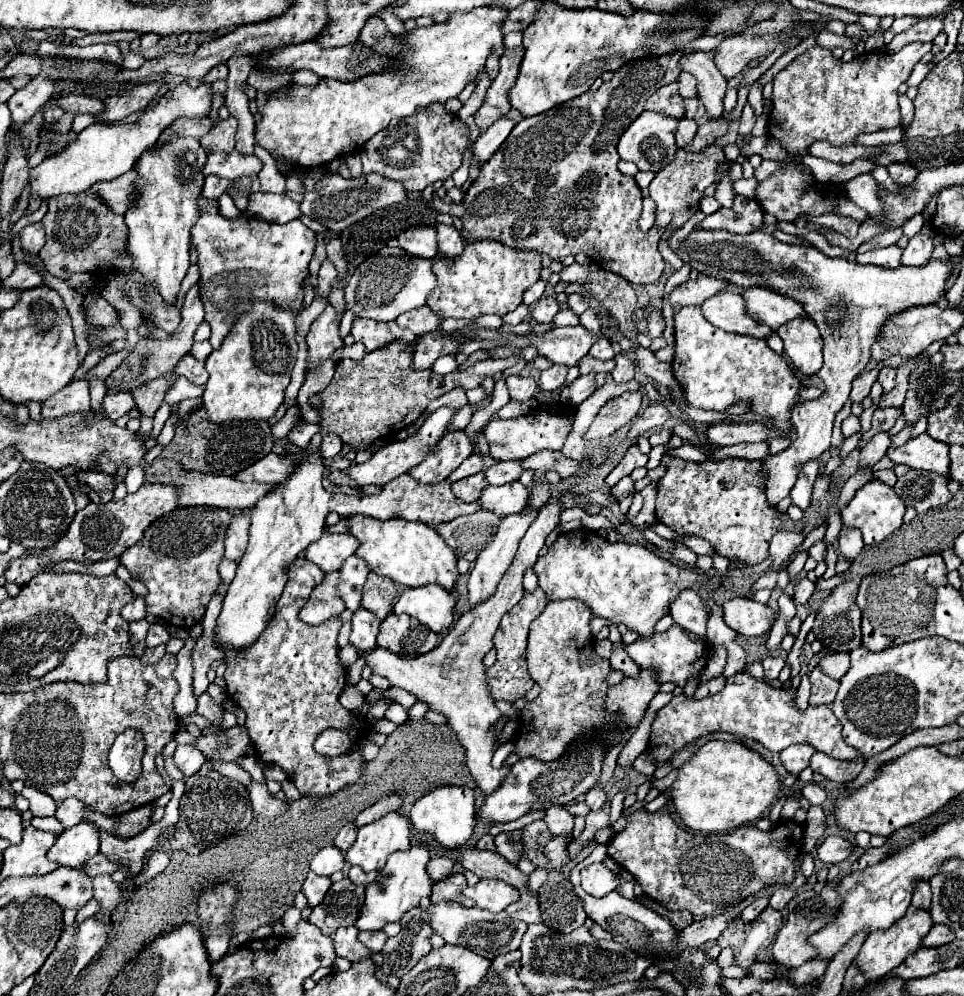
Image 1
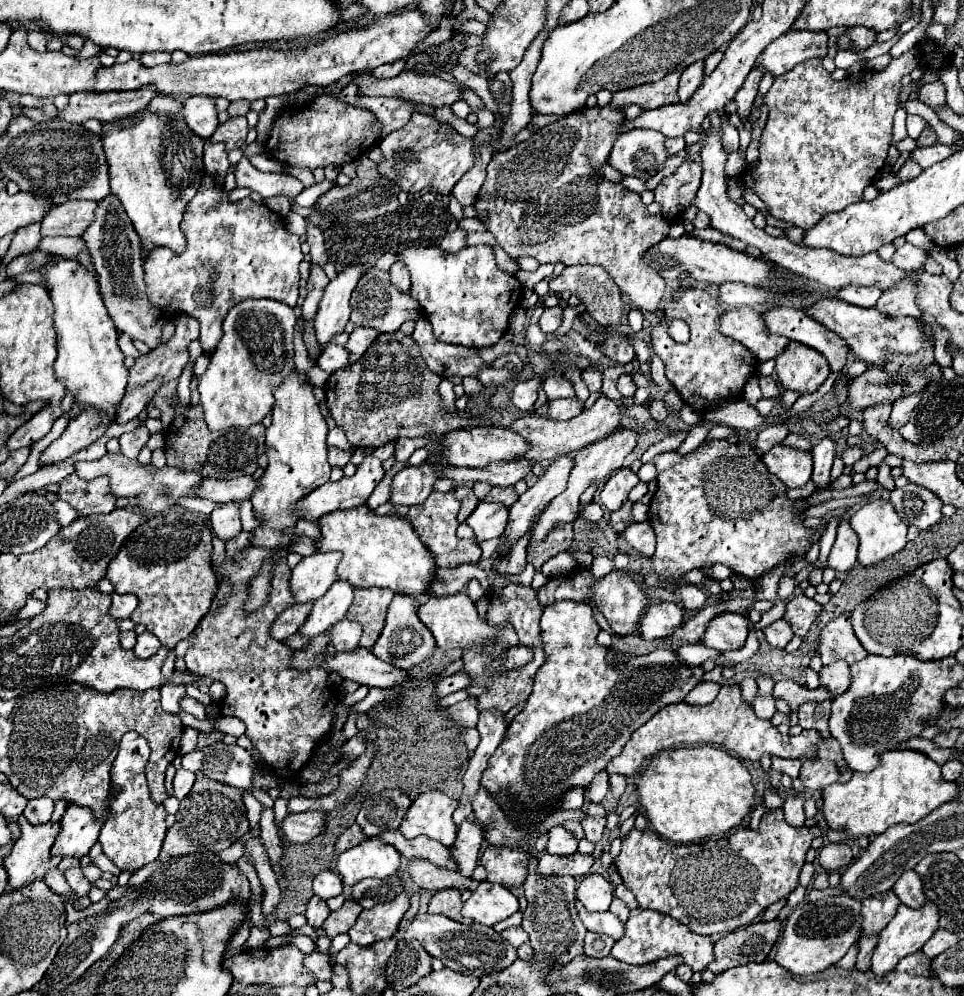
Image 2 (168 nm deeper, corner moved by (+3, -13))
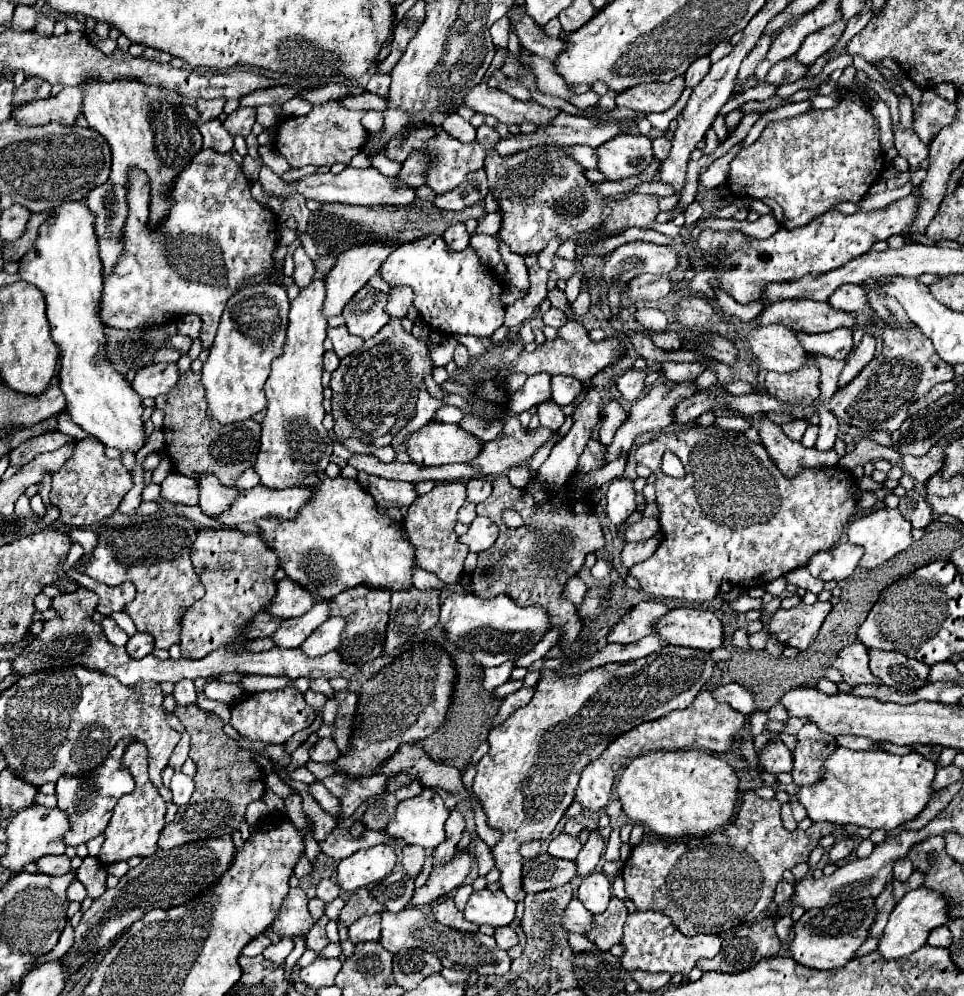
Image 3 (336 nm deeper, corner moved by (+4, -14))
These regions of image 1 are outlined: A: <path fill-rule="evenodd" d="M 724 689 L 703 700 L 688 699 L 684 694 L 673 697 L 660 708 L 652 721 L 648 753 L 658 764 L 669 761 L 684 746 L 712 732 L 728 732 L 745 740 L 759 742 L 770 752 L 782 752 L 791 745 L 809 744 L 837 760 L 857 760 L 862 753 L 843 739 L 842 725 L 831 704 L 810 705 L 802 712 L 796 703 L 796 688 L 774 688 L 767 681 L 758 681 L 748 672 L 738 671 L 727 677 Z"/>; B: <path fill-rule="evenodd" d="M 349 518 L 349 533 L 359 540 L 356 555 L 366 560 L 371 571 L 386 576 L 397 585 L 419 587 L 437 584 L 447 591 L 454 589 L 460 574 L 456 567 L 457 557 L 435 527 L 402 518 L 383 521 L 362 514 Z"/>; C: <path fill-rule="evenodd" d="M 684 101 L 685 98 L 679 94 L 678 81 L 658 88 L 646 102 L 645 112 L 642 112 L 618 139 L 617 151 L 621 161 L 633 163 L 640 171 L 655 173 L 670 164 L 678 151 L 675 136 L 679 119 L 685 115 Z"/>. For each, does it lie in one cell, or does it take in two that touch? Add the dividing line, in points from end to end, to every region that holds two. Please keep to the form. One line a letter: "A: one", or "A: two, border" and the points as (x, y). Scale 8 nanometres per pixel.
A: one
B: one
C: two, border (645, 111), (657, 111), (679, 118)

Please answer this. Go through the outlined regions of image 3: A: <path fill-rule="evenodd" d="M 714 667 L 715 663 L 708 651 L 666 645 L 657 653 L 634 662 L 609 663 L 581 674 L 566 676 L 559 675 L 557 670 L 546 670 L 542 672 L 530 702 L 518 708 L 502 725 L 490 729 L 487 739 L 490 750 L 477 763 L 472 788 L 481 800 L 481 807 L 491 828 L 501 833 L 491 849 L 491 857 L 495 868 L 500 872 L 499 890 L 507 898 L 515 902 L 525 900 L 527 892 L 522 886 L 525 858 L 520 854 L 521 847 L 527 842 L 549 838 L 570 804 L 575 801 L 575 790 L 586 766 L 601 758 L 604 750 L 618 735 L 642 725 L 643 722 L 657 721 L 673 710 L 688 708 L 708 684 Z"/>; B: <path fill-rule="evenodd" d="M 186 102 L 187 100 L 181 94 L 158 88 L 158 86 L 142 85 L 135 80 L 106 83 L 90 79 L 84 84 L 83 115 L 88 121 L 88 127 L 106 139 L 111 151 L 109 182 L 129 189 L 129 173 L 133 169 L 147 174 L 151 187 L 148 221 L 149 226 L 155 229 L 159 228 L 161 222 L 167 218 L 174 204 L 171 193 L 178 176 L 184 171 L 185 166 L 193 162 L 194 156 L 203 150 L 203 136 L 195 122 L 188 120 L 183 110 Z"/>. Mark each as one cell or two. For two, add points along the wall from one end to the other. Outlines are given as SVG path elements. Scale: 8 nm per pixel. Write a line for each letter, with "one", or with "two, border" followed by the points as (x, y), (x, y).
A: one
B: one

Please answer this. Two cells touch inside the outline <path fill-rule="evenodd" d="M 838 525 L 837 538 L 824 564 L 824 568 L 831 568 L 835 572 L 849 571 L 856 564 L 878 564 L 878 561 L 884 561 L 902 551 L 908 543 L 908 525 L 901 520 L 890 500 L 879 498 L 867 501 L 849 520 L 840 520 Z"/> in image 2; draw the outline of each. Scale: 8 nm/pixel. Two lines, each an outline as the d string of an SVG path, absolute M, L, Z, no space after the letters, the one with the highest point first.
M879 498L867 501L863 507L851 515L849 525L856 536L859 536L858 564L860 565L878 564L878 561L886 560L907 546L908 525L901 520L890 500L884 501Z
M840 520L837 527L836 539L831 553L825 561L824 568L835 572L849 571L858 564L859 536L851 529L849 520Z

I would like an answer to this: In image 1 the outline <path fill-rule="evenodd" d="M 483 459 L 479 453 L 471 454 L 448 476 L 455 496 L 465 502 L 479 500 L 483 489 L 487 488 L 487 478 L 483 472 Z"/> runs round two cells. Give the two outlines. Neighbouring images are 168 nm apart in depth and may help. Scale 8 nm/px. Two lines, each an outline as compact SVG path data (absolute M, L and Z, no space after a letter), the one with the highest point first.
M479 453L471 454L458 468L448 476L448 480L451 484L466 478L468 476L473 476L474 474L479 474L483 470L483 459Z
M482 471L479 474L474 474L454 482L454 484L451 484L451 489L455 496L465 502L472 503L475 500L479 500L483 489L487 488L488 485L485 472Z

